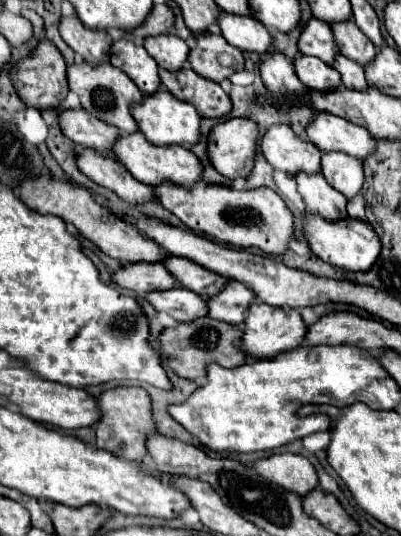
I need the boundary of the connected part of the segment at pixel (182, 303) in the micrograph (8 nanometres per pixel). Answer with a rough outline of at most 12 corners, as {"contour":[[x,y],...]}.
{"contour":[[183,287],[145,297],[179,323],[209,313],[207,297]]}

